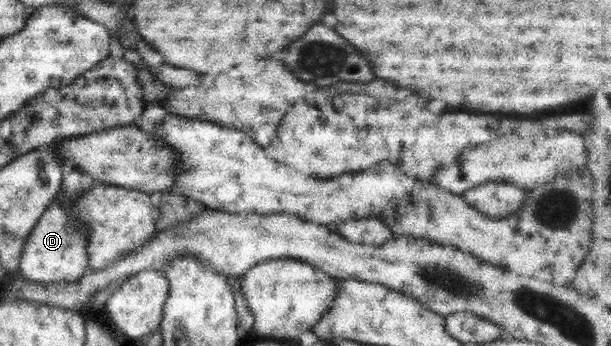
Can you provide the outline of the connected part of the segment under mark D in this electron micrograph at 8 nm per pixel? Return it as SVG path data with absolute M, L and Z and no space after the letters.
M75 167L67 174L63 174L57 194L45 207L29 232L29 236L24 237L18 264L18 272L22 278L33 283L73 283L87 273L87 229L85 225L70 217L64 203L73 200L82 190L91 188L95 182L97 181Z

